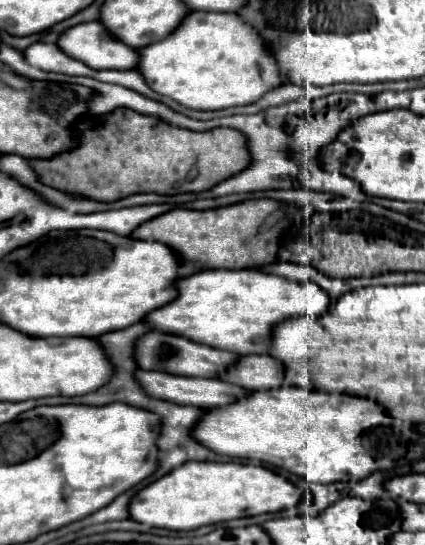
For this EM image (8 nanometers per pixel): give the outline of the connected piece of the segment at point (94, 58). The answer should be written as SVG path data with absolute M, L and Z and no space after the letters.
M99 20L65 30L57 44L97 70L127 70L139 64L139 50L115 40Z

